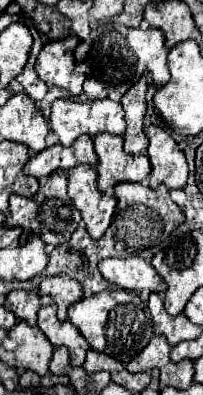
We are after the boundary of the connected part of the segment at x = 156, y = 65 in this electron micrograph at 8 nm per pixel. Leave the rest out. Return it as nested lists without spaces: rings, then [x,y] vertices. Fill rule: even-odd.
[[[113,21],[101,23],[93,33],[93,45],[87,53],[87,63],[91,67],[91,75],[103,83],[107,89],[119,91],[121,95],[133,87],[133,83],[139,81],[143,73],[149,73],[153,77],[153,83],[157,87],[165,85],[169,81],[169,69],[167,69],[167,53],[165,37],[161,29],[133,29],[127,25],[119,25]]]

